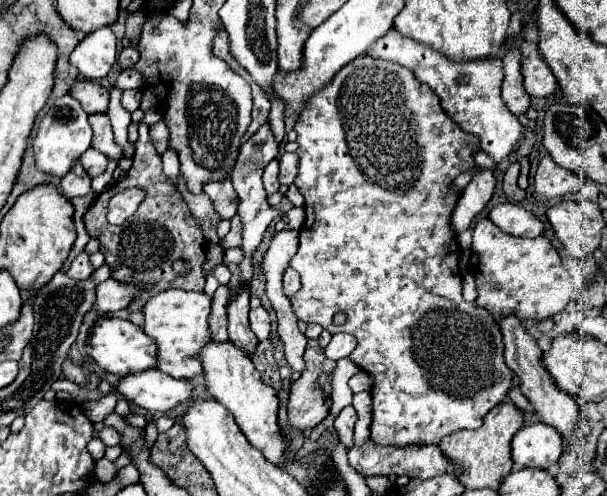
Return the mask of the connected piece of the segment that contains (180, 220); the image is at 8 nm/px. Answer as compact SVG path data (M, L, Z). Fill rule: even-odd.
M139 125L139 139L135 143L135 155L133 165L127 171L125 179L111 185L107 191L99 193L95 201L91 203L89 211L83 217L87 233L99 241L99 253L105 255L105 263L111 269L111 277L119 283L127 285L139 285L139 295L129 303L129 311L141 311L149 297L157 295L159 291L171 289L171 287L183 287L187 291L201 293L205 287L205 275L203 275L203 263L205 263L205 239L201 233L201 225L191 215L187 203L181 199L181 195L175 191L171 181L161 171L161 157L157 155L151 139L149 139L149 127ZM123 187L139 187L145 193L145 199L141 201L139 209L123 223L123 225L111 225L107 221L107 207L109 197L117 195ZM183 257L189 261L189 275L177 277L171 269L171 263Z

